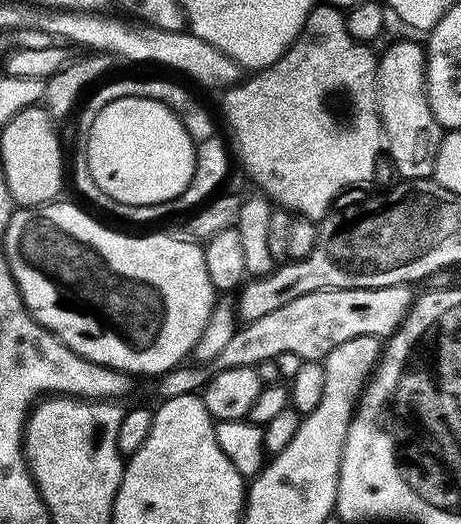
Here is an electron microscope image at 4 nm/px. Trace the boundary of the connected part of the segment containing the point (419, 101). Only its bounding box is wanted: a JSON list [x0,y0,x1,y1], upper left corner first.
[379,43,443,180]

